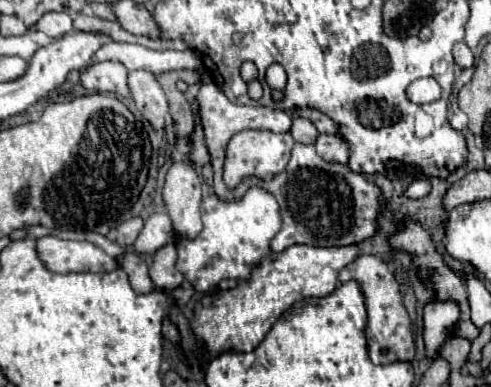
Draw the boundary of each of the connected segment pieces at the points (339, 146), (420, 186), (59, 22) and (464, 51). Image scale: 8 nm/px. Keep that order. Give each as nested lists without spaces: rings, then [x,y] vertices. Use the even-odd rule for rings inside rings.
[[[319,134],[317,142],[315,142],[315,150],[317,150],[317,154],[319,154],[323,160],[327,160],[327,162],[347,164],[347,160],[349,160],[349,148],[347,148],[345,140],[339,138],[339,136]]]
[[[415,180],[409,190],[407,190],[407,196],[411,199],[420,199],[425,197],[431,192],[431,184],[427,180]]]
[[[49,12],[33,28],[35,30],[43,30],[51,38],[59,38],[59,36],[63,36],[63,34],[73,30],[73,20],[65,12]]]
[[[459,42],[453,46],[453,58],[459,68],[473,68],[473,52],[465,42]]]

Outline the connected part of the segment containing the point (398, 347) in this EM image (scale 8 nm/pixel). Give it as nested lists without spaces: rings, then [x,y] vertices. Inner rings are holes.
[[[359,254],[351,264],[339,272],[339,282],[357,280],[367,298],[367,344],[373,364],[391,364],[391,362],[411,362],[415,358],[415,344],[409,330],[409,316],[403,306],[403,296],[395,274],[387,268],[377,256]]]

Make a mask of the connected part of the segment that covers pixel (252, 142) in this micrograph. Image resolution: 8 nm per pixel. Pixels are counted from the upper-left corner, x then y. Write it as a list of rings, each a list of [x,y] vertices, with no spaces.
[[[241,130],[231,136],[225,148],[223,164],[223,182],[229,190],[237,188],[245,178],[255,176],[261,180],[271,180],[275,174],[285,170],[291,156],[295,140],[290,133],[276,134],[267,130]]]

